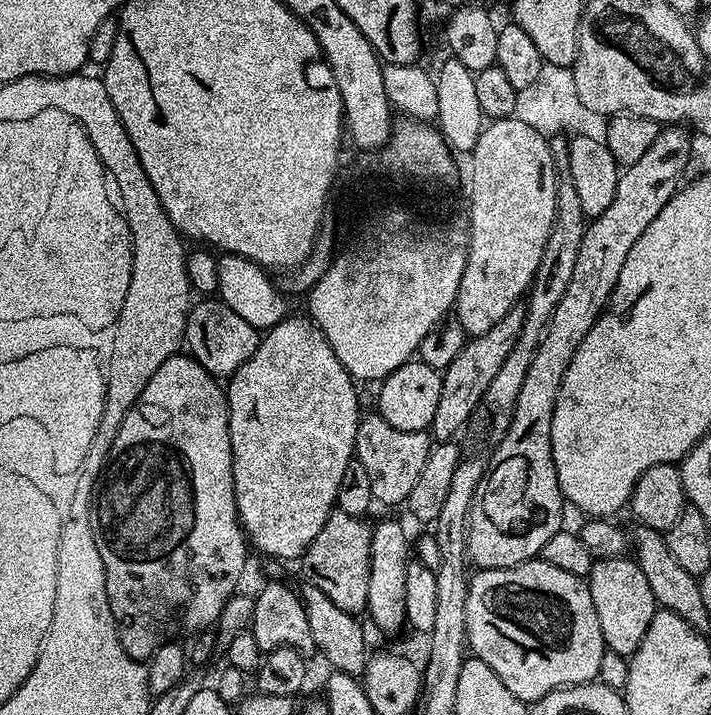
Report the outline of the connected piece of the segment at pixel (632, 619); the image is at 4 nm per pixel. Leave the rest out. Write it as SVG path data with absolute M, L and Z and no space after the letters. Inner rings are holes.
M613 556L597 559L586 577L586 583L590 598L594 598L594 610L598 614L598 626L602 626L605 649L631 658L638 646L642 646L642 638L646 638L650 622L658 610L650 582L646 582L646 574L642 574L635 559Z

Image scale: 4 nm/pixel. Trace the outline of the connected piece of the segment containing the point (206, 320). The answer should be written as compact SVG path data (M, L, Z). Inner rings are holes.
M200 298L198 300L200 301L197 304L195 301L189 307L188 321L184 327L187 351L192 359L197 360L210 375L217 378L230 378L252 357L262 339L261 333L254 326L250 326L250 322L243 320L239 314L234 314L234 310L230 310L230 306L226 306L218 298Z

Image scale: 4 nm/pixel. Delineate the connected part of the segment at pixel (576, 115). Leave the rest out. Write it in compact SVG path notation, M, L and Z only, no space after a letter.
M547 62L542 66L542 74L538 74L537 80L517 91L515 119L526 122L526 126L534 126L534 130L549 138L561 134L582 134L599 142L604 142L608 125L602 114L582 106L582 98L578 98L578 86L574 86L571 68Z

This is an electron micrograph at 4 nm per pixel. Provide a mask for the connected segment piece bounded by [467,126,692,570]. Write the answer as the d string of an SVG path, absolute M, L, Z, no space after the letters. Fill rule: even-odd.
M684 126L661 127L658 138L654 138L654 146L650 146L650 150L646 150L646 154L638 158L638 162L627 165L619 173L617 189L610 206L585 227L581 250L574 265L574 274L570 277L570 284L561 301L558 302L540 339L539 347L533 354L533 360L530 362L529 370L526 371L511 411L508 427L499 439L501 442L492 456L493 461L491 462L490 458L470 505L467 557L479 569L513 568L515 565L535 559L546 542L563 529L562 506L565 507L566 501L561 494L557 468L552 458L553 412L562 386L562 378L566 378L566 370L578 346L582 346L582 338L590 334L594 322L608 307L608 300L616 289L618 274L622 274L626 254L630 254L630 246L634 246L634 242L642 238L650 222L658 218L662 206L666 206L666 202L670 202L672 195L681 187L685 179L684 171L688 168L688 159L692 156L692 140L688 135L690 135L689 129Z

